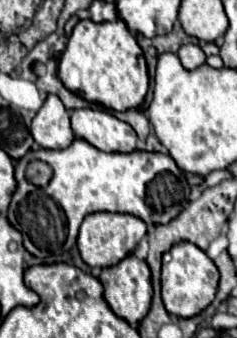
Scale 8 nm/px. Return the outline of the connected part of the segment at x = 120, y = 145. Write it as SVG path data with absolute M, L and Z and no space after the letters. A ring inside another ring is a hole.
M81 108L71 112L71 128L75 138L83 138L103 152L133 152L137 150L135 130L99 108Z

